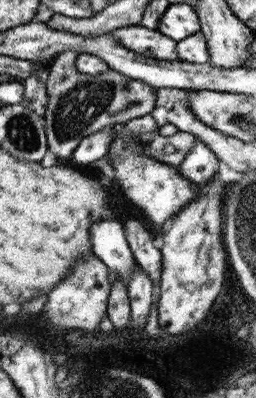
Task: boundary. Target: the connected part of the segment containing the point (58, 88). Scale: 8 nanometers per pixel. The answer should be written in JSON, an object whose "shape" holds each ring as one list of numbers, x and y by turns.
{"shape":[[68,50,57,54,46,64,48,104,44,119,47,150,60,158,71,158,71,154,86,136,100,132,107,126,125,124,131,119,152,114,156,108,155,87,140,79,130,78,110,68,95,75,78,72,75,60,80,53,82,51]]}

